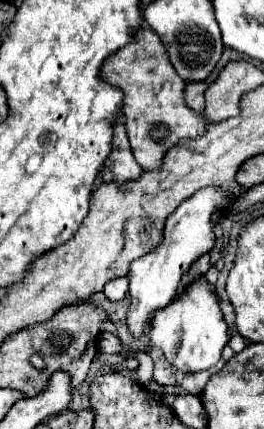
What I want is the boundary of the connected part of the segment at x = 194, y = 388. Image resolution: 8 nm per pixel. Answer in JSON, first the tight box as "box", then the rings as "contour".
{"box":[181,360,227,395],"contour":[[[219,360],[217,365],[215,365],[215,367],[211,367],[211,369],[186,374],[181,384],[181,393],[188,393],[192,395],[201,394],[211,375],[219,372],[225,366],[225,363],[227,362]]]}

